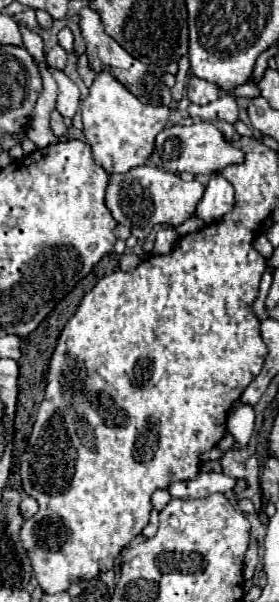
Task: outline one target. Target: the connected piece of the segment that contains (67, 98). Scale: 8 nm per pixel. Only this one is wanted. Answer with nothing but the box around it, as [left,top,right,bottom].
[53,71,79,119]

